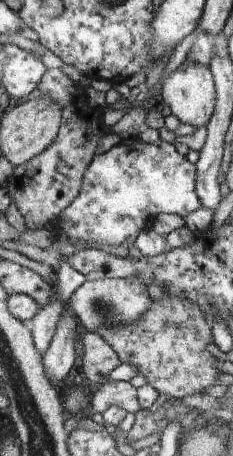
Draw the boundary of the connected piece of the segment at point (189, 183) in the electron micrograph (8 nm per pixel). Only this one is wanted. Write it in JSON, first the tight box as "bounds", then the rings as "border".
{"bounds":[59,136,202,247],"border":[[[138,136],[122,140],[106,154],[96,156],[84,178],[80,197],[59,218],[63,236],[73,242],[91,241],[111,247],[134,246],[137,237],[150,229],[159,213],[185,215],[202,209],[196,190],[198,169],[175,145],[161,141],[143,144]]]}

